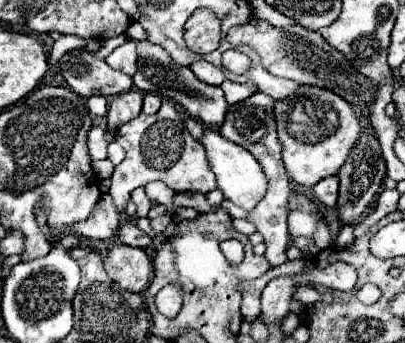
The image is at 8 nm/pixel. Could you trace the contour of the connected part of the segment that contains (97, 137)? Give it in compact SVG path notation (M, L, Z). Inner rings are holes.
M92 127L90 133L88 133L88 151L90 151L92 161L96 161L96 159L106 159L106 157L108 157L106 147L108 147L108 143L106 143L106 139L104 139L104 129Z

